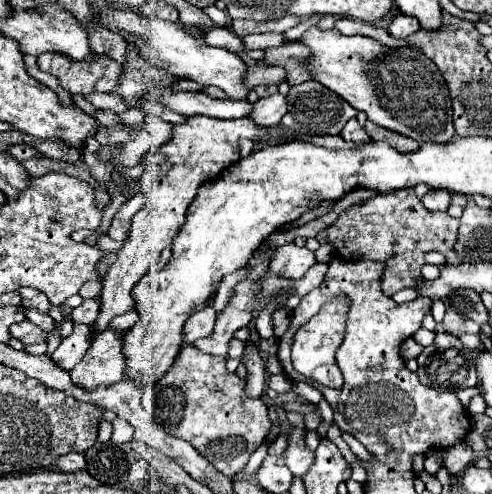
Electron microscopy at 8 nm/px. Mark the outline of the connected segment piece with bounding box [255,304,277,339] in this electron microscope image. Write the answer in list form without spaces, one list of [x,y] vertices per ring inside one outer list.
[[[269,304],[269,308],[265,308],[265,312],[261,312],[255,320],[255,328],[259,332],[262,339],[268,339],[274,335],[273,324],[271,324],[271,312],[275,310],[277,304]]]

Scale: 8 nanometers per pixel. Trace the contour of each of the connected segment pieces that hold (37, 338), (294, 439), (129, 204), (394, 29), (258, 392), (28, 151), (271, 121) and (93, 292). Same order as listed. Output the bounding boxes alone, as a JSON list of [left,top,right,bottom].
[[11,320,47,344],[285,428,313,476],[109,192,145,240],[389,16,419,38],[245,348,265,398],[9,145,39,163],[249,94,287,126],[79,280,101,298]]

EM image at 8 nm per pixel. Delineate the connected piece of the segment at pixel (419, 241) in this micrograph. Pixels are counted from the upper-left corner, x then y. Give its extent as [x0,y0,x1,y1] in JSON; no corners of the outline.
[317,188,459,296]

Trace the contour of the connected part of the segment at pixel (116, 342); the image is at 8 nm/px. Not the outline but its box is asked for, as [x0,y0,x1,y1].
[71,330,125,392]

